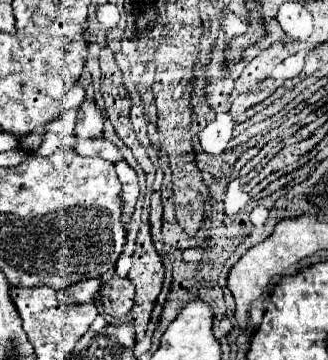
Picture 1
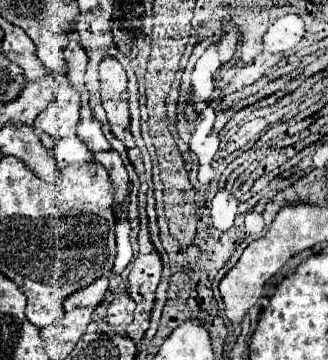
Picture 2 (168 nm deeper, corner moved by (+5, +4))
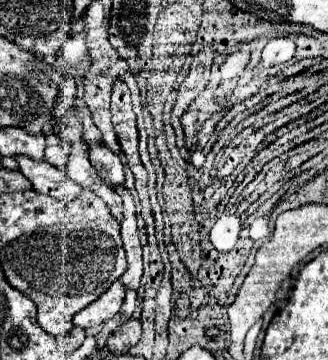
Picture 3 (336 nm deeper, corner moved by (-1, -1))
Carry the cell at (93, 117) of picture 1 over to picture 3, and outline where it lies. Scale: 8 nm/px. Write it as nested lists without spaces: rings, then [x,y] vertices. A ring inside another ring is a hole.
[[[98,143],[98,145],[90,147],[90,161],[112,187],[116,183],[124,181],[124,171],[122,171],[120,157],[110,147],[106,147],[104,143]]]

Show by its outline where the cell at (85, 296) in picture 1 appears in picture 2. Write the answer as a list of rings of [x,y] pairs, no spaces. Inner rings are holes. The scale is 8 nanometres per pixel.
[[[102,276],[98,282],[92,282],[92,286],[86,286],[82,290],[78,290],[78,294],[72,294],[72,298],[66,300],[64,308],[66,310],[74,310],[74,308],[80,308],[80,306],[96,308],[98,304],[102,304],[106,292],[108,292],[108,278]]]

